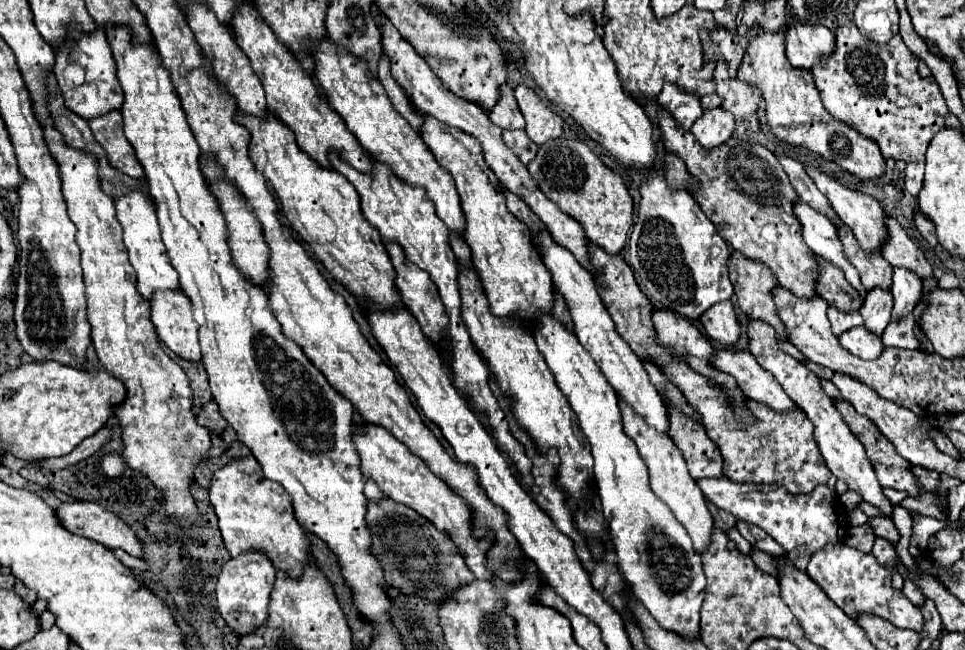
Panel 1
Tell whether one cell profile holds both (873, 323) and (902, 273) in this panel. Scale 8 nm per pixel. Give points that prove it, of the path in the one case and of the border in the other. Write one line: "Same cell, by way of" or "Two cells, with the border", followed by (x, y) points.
Two cells, with the border (890, 289), (894, 296), (892, 319)

